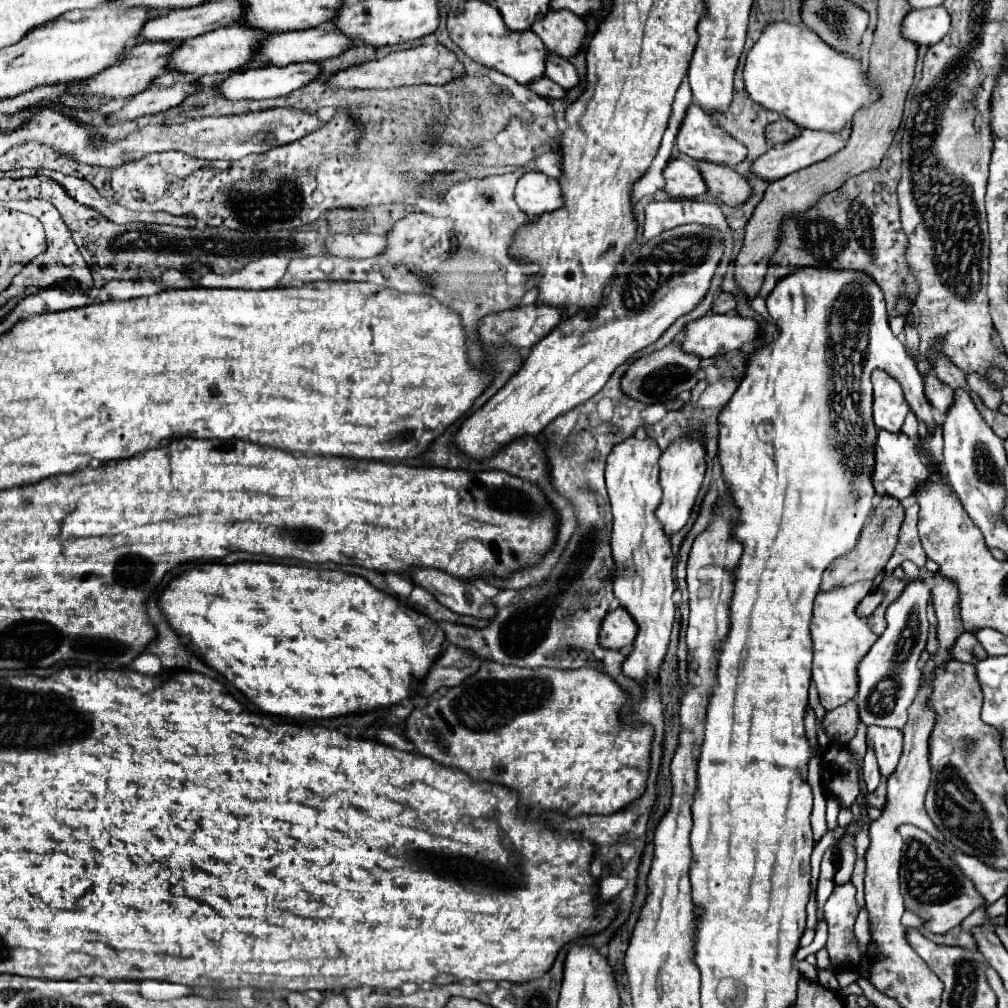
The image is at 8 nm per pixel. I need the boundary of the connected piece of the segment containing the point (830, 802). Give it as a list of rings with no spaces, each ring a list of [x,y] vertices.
[[[827,798],[826,801],[826,821],[828,829],[835,829],[838,826],[839,804],[834,798]]]

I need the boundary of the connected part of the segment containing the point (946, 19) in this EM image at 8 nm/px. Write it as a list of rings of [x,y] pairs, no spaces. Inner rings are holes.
[[[944,7],[910,11],[902,21],[902,35],[914,41],[918,47],[930,47],[938,43],[950,29],[950,15]]]

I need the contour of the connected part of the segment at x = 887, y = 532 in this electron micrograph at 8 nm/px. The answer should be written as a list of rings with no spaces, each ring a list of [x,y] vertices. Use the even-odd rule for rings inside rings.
[[[880,497],[876,501],[874,513],[870,517],[870,521],[864,525],[858,545],[854,547],[856,551],[846,553],[844,557],[836,559],[828,569],[826,569],[826,577],[822,579],[820,591],[830,591],[834,587],[846,587],[858,581],[874,581],[886,567],[888,559],[894,553],[894,547],[898,543],[898,529],[902,525],[902,517],[904,517],[904,509],[900,505],[900,501],[896,501],[894,497]]]

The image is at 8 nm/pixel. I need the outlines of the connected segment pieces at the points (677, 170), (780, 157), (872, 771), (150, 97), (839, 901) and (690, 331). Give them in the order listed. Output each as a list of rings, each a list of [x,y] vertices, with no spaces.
[[[672,159],[664,169],[664,193],[674,199],[688,199],[706,193],[706,185],[690,159]]]
[[[850,127],[840,129],[838,133],[802,129],[800,135],[798,135],[798,137],[792,137],[790,143],[786,143],[786,145],[776,145],[776,147],[772,147],[772,151],[766,151],[764,157],[758,157],[758,159],[750,165],[750,171],[752,171],[752,175],[756,175],[756,177],[760,177],[760,179],[764,179],[764,181],[778,181],[778,179],[782,179],[782,177],[786,177],[786,175],[790,175],[790,173],[794,173],[794,171],[800,171],[800,169],[804,169],[804,167],[808,167],[808,165],[812,165],[812,163],[818,163],[818,161],[822,161],[822,159],[834,155],[836,151],[840,151],[840,149],[846,145],[846,141],[848,141],[850,131],[852,131]]]
[[[868,749],[866,757],[864,757],[864,783],[866,783],[866,789],[868,791],[876,789],[878,781],[880,781],[880,771],[878,771],[878,763],[876,763],[876,757],[874,757],[874,749]]]
[[[164,73],[154,79],[150,87],[146,87],[142,93],[134,95],[122,109],[108,113],[106,121],[110,125],[116,125],[144,115],[160,113],[170,107],[176,107],[190,93],[194,93],[194,81],[188,81],[180,73]]]
[[[852,883],[846,885],[836,885],[830,899],[826,901],[826,923],[828,923],[828,955],[830,955],[830,967],[828,969],[818,969],[818,983],[826,989],[838,991],[840,989],[836,975],[838,969],[842,967],[856,967],[862,963],[862,955],[858,949],[858,941],[854,935],[854,921],[858,915],[858,903],[856,903],[856,889]]]
[[[736,313],[704,315],[690,321],[682,329],[682,349],[698,357],[720,357],[740,349],[746,341],[754,341],[758,325],[754,319],[742,319]]]

